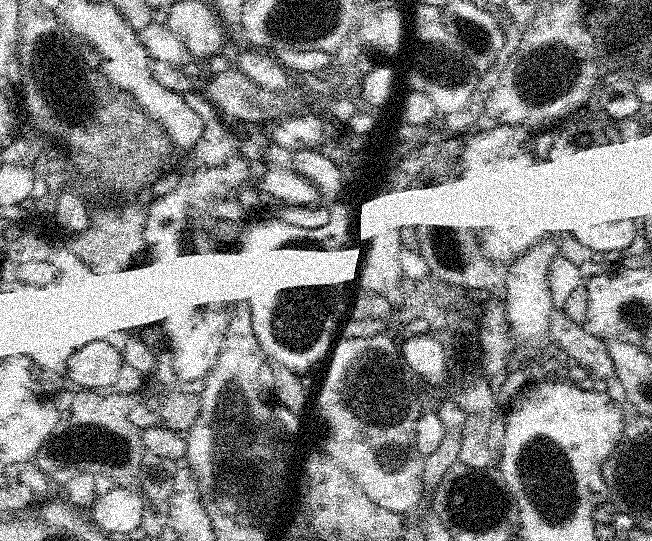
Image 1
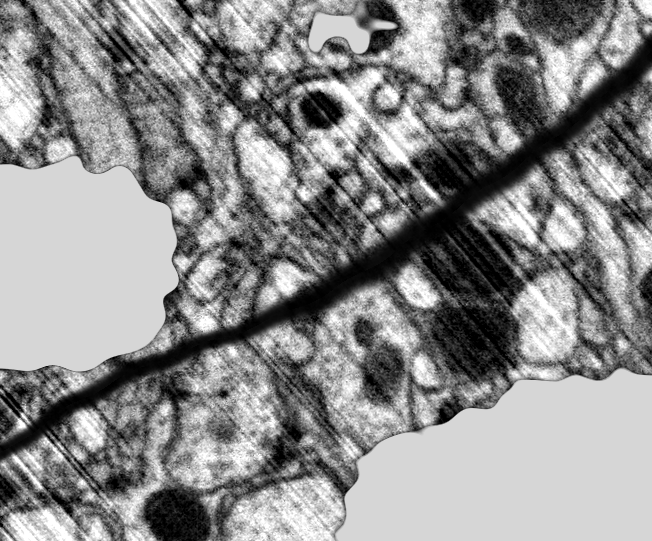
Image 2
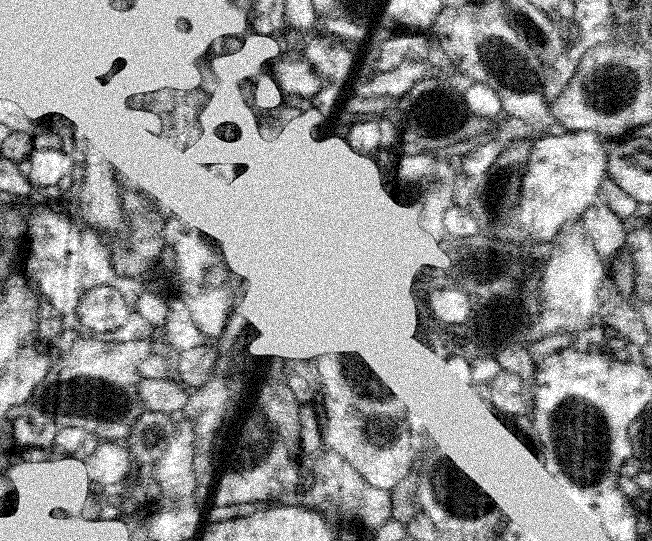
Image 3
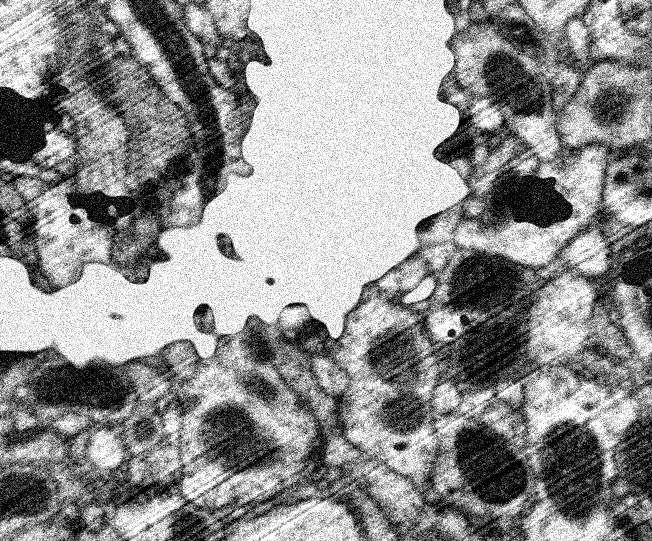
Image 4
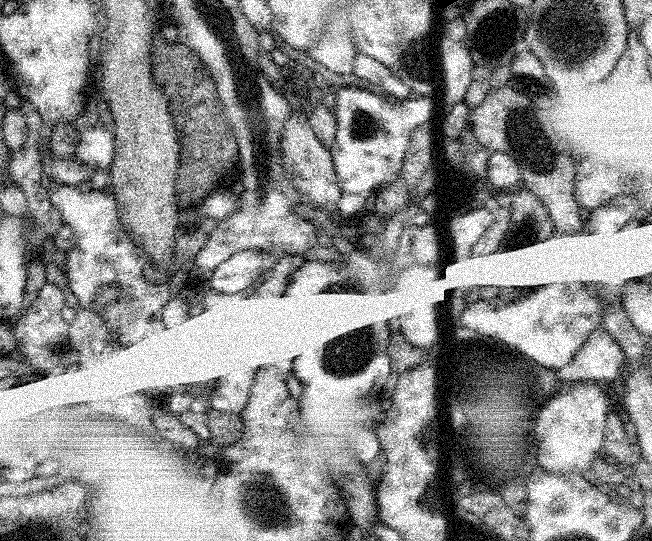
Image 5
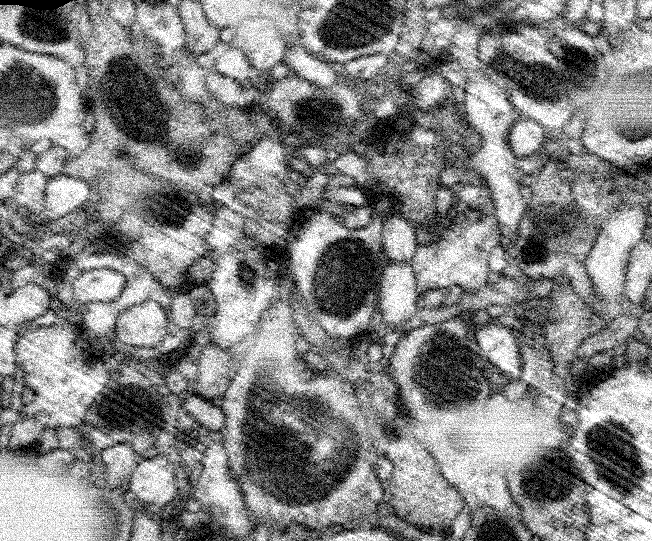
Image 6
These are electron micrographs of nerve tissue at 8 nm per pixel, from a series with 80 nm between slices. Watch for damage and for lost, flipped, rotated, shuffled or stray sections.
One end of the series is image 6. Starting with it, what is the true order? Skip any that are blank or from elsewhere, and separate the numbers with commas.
6, 1, 3, 4, 5, 2

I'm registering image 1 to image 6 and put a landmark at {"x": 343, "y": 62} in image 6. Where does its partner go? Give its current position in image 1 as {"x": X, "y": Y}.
{"x": 287, "y": 56}

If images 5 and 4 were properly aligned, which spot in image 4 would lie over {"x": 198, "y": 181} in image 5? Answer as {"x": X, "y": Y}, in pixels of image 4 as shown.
{"x": 152, "y": 165}

